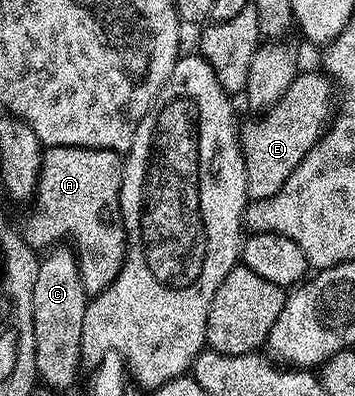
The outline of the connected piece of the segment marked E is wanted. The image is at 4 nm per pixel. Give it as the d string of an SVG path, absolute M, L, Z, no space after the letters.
M298 72L297 78L291 83L289 90L273 106L266 121L249 121L240 126L241 153L245 156L247 171L247 191L253 201L262 201L283 183L287 177L315 147L315 143L329 127L331 114L335 109L335 85L324 72Z

